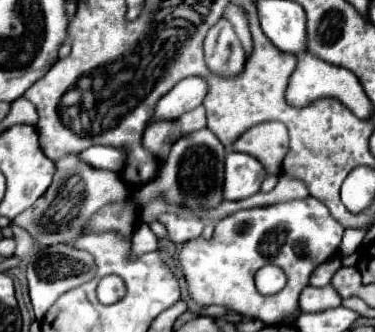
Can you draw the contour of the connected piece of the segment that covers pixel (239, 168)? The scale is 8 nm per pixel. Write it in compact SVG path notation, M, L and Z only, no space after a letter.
M228 152L224 176L224 200L242 200L260 190L266 172L250 154Z

